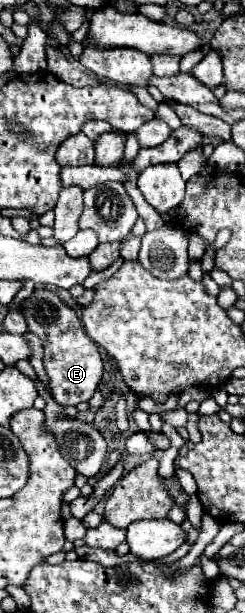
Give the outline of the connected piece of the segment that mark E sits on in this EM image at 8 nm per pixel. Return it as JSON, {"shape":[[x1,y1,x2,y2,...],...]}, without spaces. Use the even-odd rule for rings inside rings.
{"shape":[[35,290,33,296,23,304,23,314,29,322,33,334,37,334,45,348,43,366,49,374,51,396,57,404,77,406,79,402,87,402,101,382,103,376,103,360,97,344,83,332,81,320,75,310,59,300,59,296,51,290]]}

